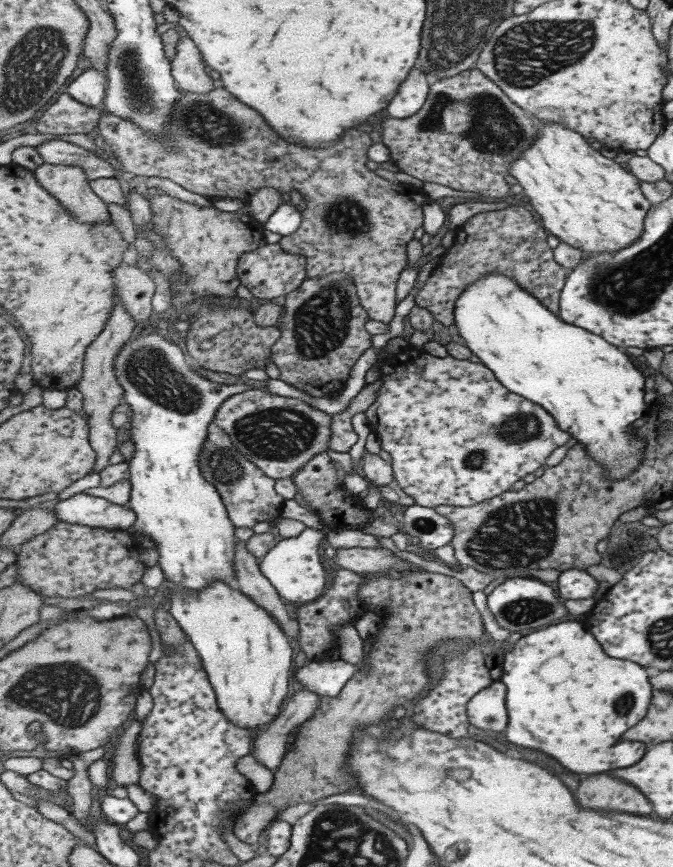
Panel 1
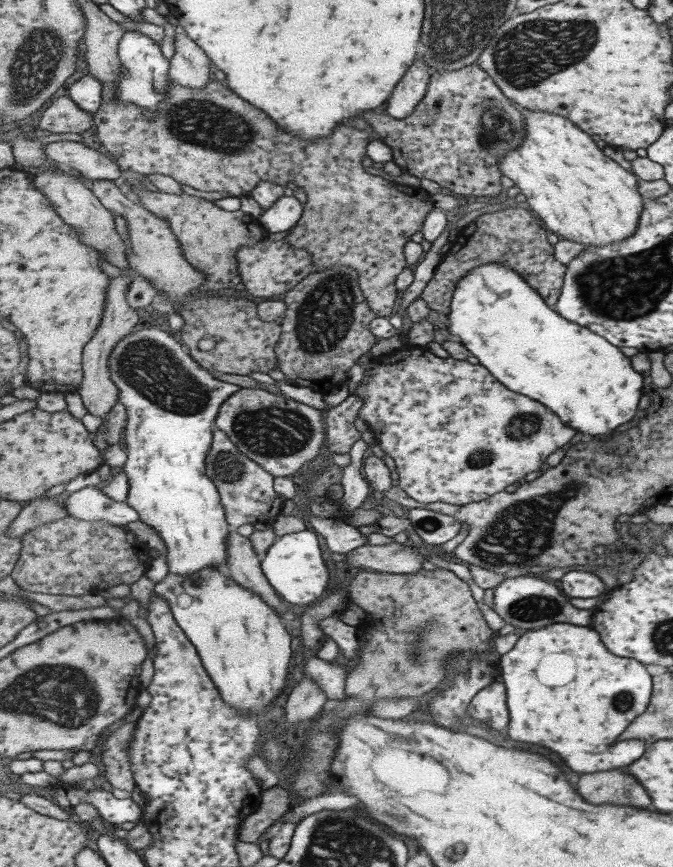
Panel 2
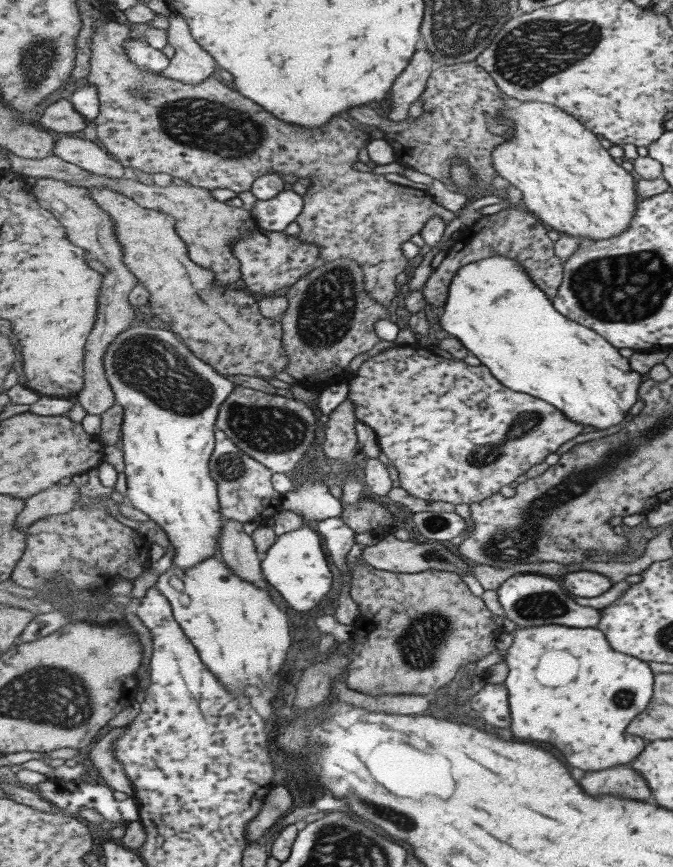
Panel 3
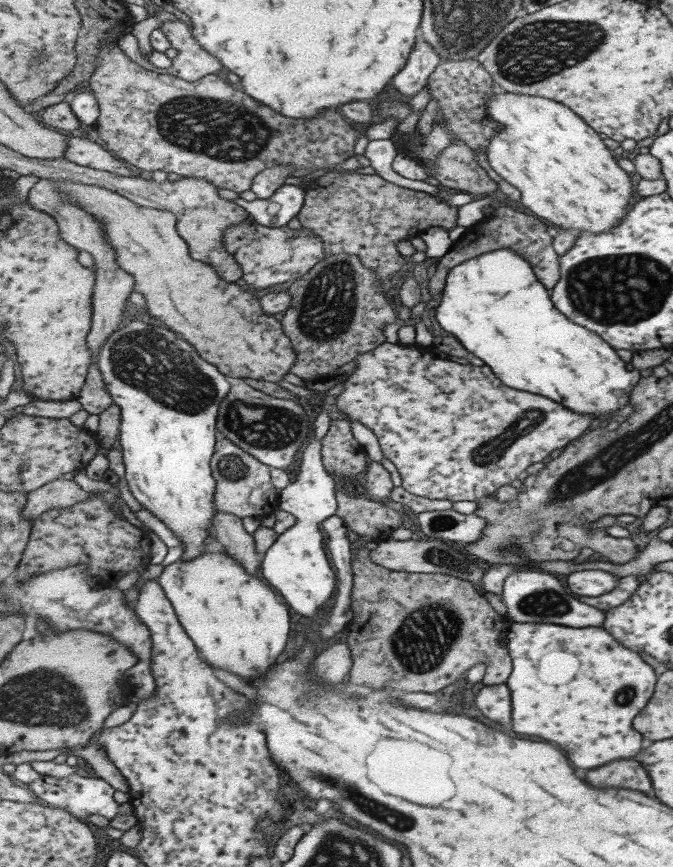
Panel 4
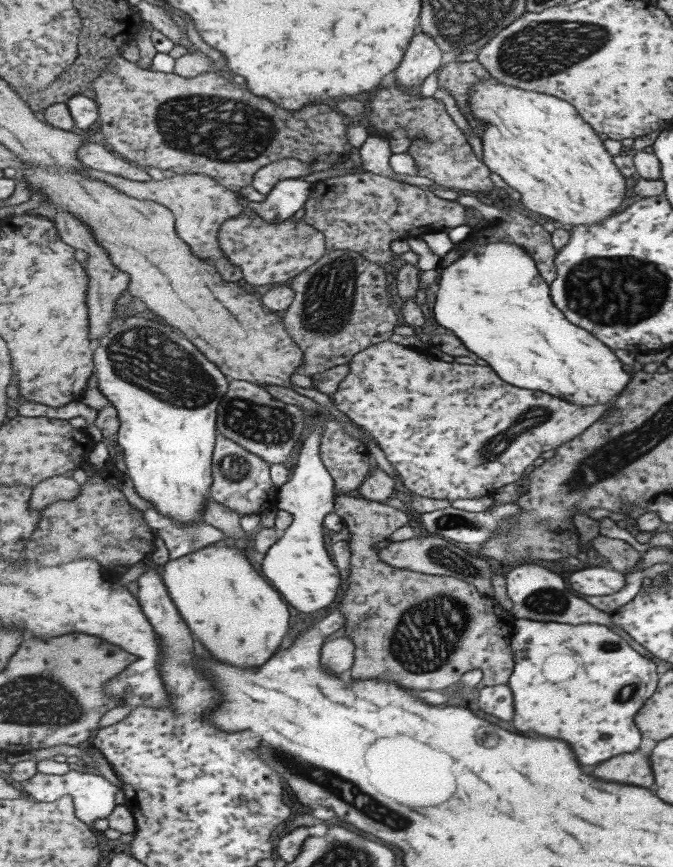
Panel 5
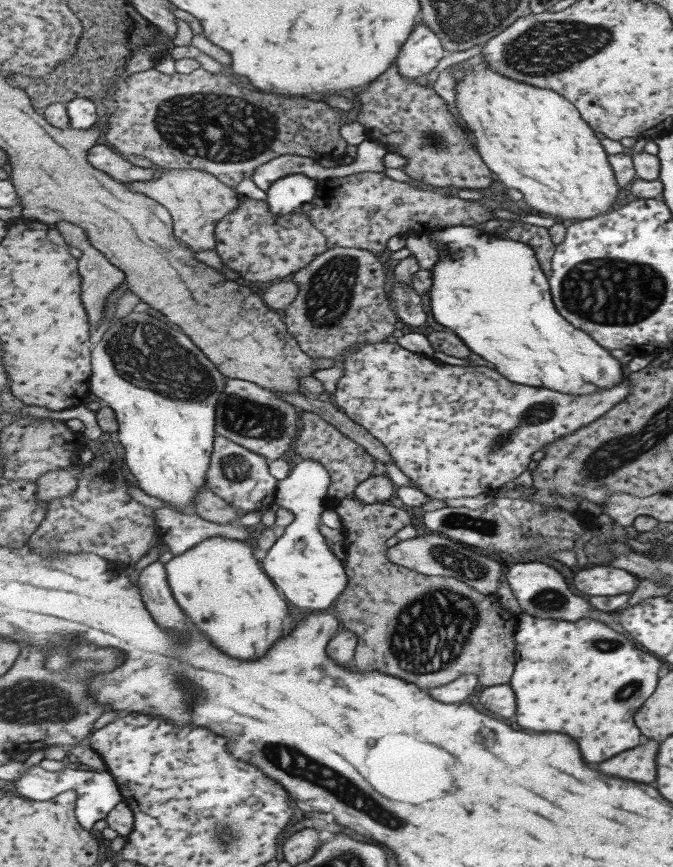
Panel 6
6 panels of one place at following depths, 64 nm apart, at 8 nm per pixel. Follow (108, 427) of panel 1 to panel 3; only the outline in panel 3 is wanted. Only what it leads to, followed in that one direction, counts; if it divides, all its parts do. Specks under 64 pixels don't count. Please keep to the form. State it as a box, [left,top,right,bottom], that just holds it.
[29,178,139,416]

